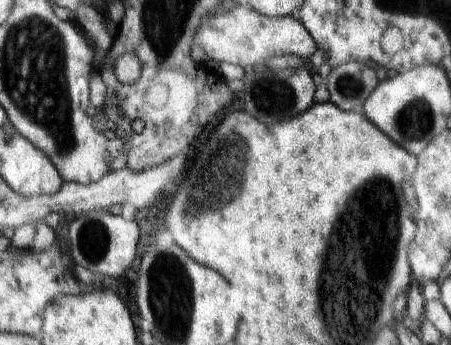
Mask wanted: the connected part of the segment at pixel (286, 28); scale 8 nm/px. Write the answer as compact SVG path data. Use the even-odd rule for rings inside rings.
M236 5L230 10L222 9L206 16L194 36L209 60L231 63L244 67L267 65L268 59L276 56L294 55L310 59L316 52L316 42L308 30L291 14L284 17L270 17L256 12L248 6Z

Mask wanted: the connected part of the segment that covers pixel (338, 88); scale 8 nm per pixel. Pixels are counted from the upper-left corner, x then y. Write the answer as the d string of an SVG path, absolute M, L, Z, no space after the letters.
M349 61L336 66L324 80L330 101L342 111L364 114L364 102L378 85L377 74L366 63Z

